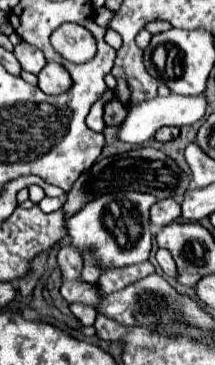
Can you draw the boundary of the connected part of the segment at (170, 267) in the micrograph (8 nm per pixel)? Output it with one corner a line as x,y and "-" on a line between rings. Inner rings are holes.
158,250
158,252
156,252
156,260
158,260
162,272
164,272
168,278
176,278
176,264
174,264
174,260
172,260
172,256
170,256
168,250

